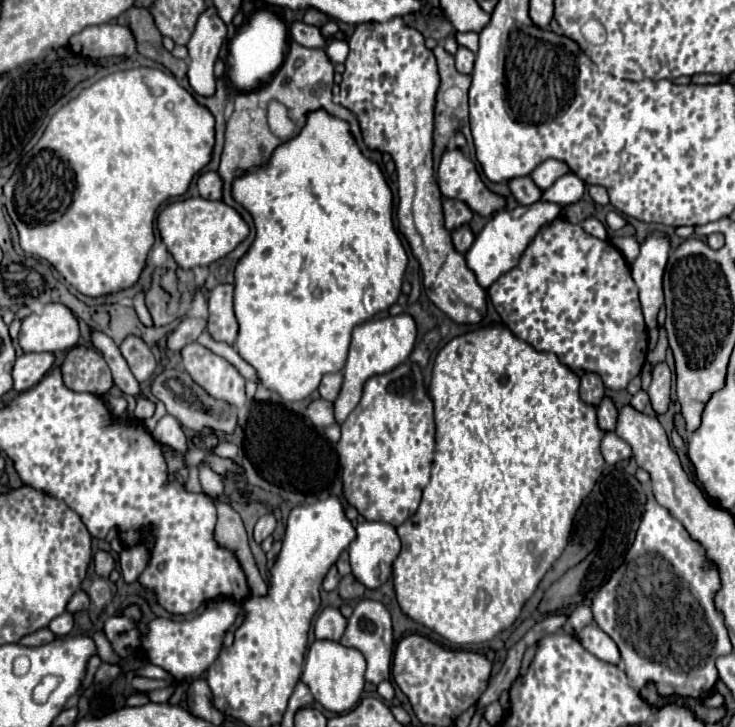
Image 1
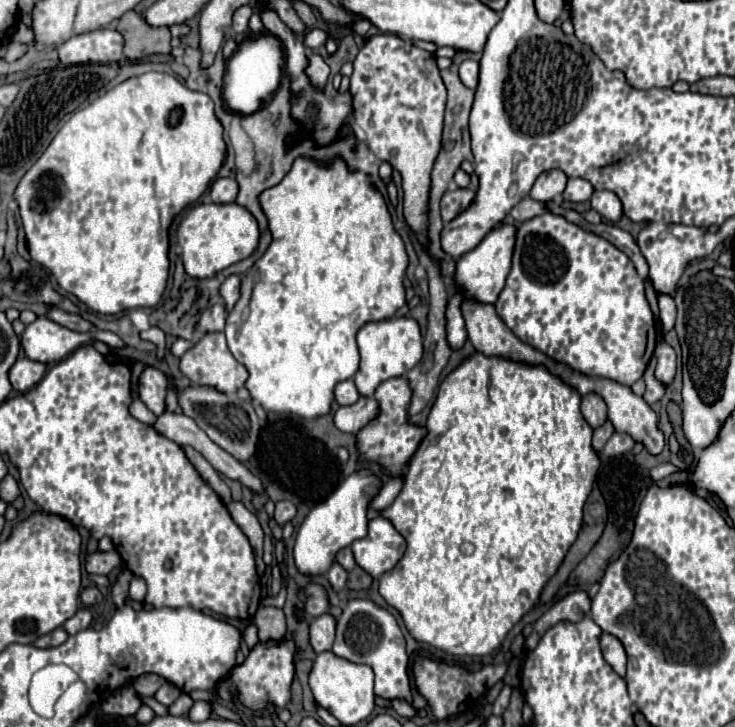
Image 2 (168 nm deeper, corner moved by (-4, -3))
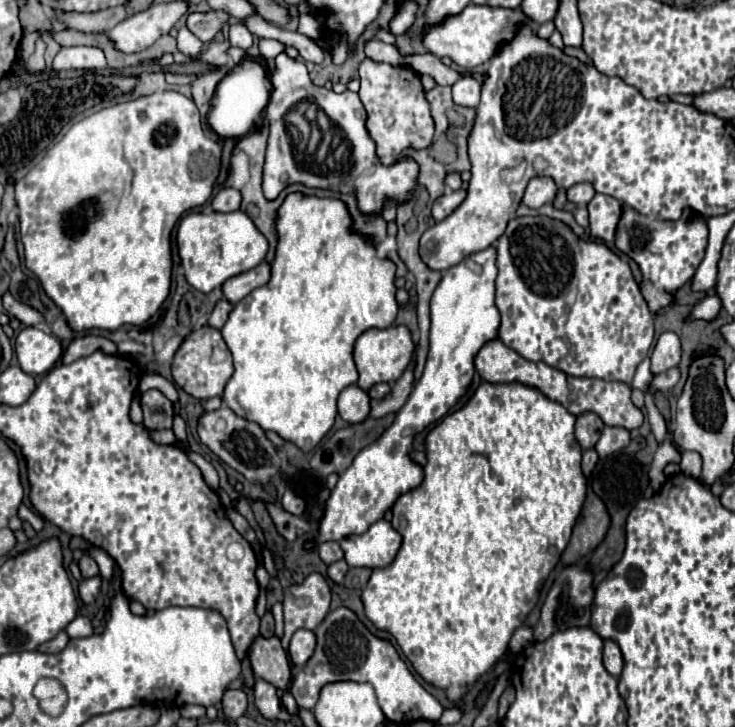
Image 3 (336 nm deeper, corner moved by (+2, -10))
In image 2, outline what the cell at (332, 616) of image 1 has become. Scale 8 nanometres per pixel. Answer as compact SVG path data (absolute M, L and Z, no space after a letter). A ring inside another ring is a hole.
M331 614L317 616L311 622L311 626L309 626L309 642L311 642L315 652L331 650L333 640L335 640L335 626L337 626L337 620Z

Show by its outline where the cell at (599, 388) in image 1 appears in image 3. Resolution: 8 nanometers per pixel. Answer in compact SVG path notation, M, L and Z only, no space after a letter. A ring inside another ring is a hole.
M583 413L577 417L575 423L575 439L581 445L581 449L593 449L599 441L599 435L603 431L603 421L595 413Z

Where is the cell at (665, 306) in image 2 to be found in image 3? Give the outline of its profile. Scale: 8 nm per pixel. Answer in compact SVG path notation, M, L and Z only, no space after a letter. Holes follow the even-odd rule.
M645 279L643 285L641 285L641 293L643 293L643 297L645 297L645 301L647 301L647 305L649 305L649 309L651 309L653 313L655 313L657 309L665 307L665 305L671 301L671 295L669 295L669 293L663 293L663 291L655 289L647 279Z

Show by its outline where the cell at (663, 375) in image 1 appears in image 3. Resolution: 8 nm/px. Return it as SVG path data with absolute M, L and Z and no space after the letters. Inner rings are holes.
M665 331L659 335L655 349L651 353L651 373L659 375L681 361L681 343L673 331Z

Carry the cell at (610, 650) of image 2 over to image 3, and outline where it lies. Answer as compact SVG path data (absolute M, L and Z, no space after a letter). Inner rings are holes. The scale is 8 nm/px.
M605 641L605 649L603 649L603 663L605 663L605 669L613 675L613 677L619 677L621 675L621 669L623 669L623 655L619 651L619 645L615 641Z

